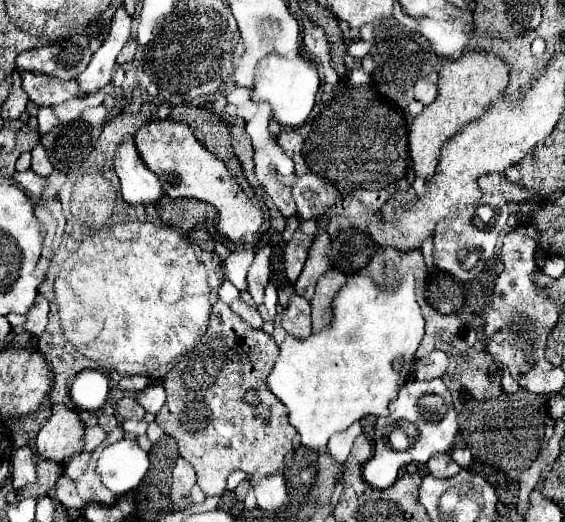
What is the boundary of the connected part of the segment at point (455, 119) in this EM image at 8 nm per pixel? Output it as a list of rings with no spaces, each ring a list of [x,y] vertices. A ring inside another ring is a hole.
[[[469,51],[456,60],[443,60],[439,70],[439,94],[433,104],[425,106],[419,116],[413,118],[409,128],[409,154],[417,176],[431,178],[439,162],[439,148],[459,128],[481,116],[489,104],[503,96],[509,80],[509,68],[503,58],[491,52]]]

